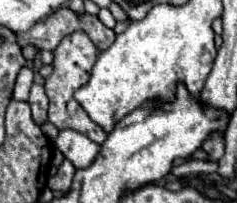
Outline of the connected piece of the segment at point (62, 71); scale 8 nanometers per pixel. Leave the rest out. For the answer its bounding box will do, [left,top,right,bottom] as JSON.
[44,32,107,144]

